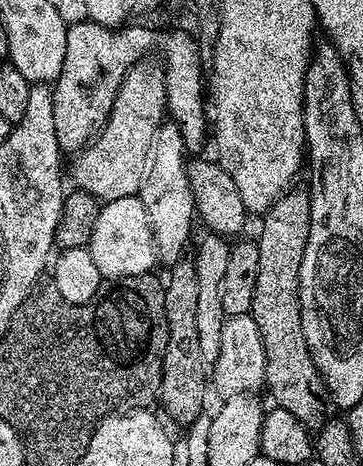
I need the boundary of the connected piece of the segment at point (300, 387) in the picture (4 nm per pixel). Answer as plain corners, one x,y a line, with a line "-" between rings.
292,187
283,193
280,197
267,208
266,213
262,214
261,221
263,226
259,229
259,237
257,236
257,244
259,246
259,254
261,255
261,267
257,267
257,291
253,291
253,303
251,304
250,315
257,323
257,331
261,331
261,343
265,343
265,389
271,392
271,397
276,406
280,409
287,409
290,413
294,413
298,421
303,422
306,429
312,431
318,430
321,424
321,416
327,419
334,418
337,410
333,399
329,395
329,387
325,387
325,379
321,375
321,371
317,371
317,367
313,363
313,355
309,351
309,347
305,343
305,331
301,327
301,307
299,306
299,268
301,267
301,259
305,251
305,243
309,243
309,215
311,214
311,195
306,188

